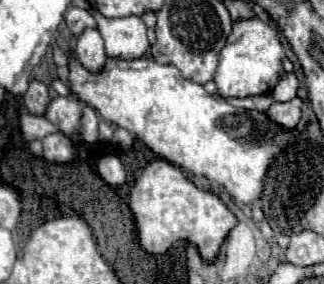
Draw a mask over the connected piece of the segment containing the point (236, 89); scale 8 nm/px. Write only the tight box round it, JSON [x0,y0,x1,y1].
[214,18,286,98]

